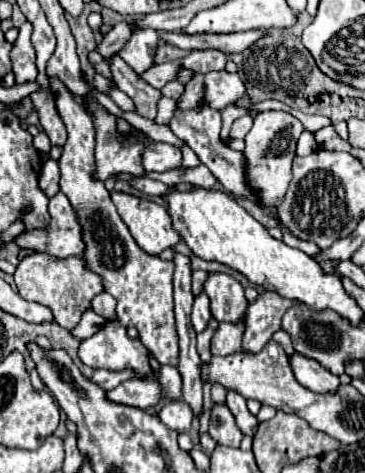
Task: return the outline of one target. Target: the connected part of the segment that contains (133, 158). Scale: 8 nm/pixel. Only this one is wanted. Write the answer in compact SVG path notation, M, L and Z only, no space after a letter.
M98 102L88 104L94 112L96 128L96 178L106 180L116 172L128 172L136 178L144 178L146 172L140 164L140 152L146 142L136 142L134 136L126 142L116 142L116 116L106 112Z

